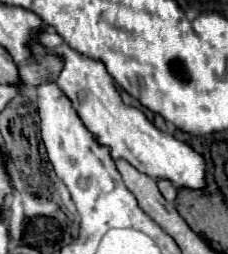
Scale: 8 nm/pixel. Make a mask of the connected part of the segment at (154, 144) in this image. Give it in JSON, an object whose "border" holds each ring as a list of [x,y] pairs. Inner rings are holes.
{"border":[[[44,31],[40,35],[40,43],[56,55],[64,57],[64,69],[58,75],[60,89],[68,95],[68,99],[74,103],[78,115],[86,123],[86,127],[98,137],[100,143],[112,147],[114,159],[126,159],[130,165],[134,165],[138,171],[150,175],[152,179],[170,179],[176,187],[202,187],[206,183],[204,171],[206,161],[202,155],[198,155],[192,147],[186,143],[174,139],[170,133],[158,131],[140,109],[124,105],[120,99],[120,93],[114,85],[114,79],[106,71],[102,61],[90,59],[78,51],[74,51],[64,39],[54,31]]]}

